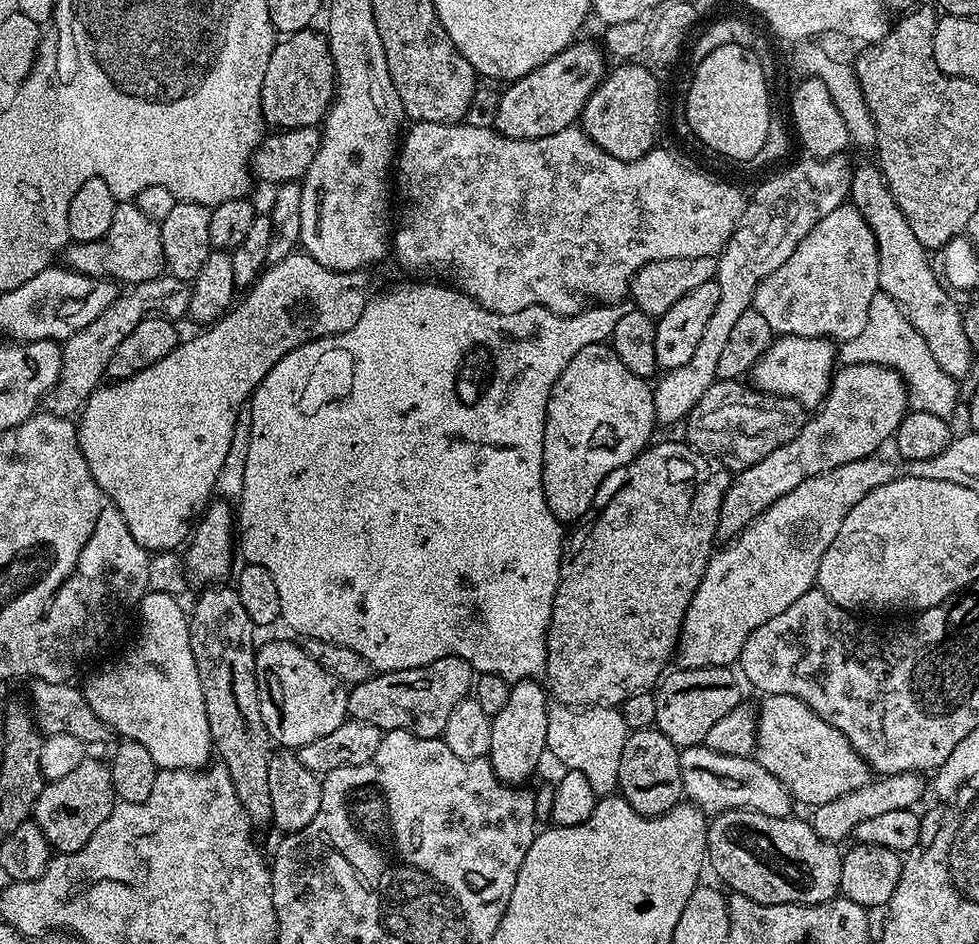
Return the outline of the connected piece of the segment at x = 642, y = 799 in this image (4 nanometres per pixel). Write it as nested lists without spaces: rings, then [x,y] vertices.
[[[654,726],[629,731],[626,746],[622,746],[622,762],[618,762],[618,788],[638,814],[660,816],[670,811],[684,796],[680,749]]]

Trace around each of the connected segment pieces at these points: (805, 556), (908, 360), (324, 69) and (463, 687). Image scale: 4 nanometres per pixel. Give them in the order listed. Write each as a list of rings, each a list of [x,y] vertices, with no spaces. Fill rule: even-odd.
[[[880,459],[846,462],[814,478],[806,478],[802,486],[794,486],[790,494],[778,498],[778,502],[768,507],[735,540],[725,543],[721,552],[720,549],[713,551],[706,574],[686,610],[686,618],[680,631],[680,668],[723,668],[735,665],[740,659],[740,651],[746,638],[750,638],[750,634],[758,630],[762,622],[774,618],[774,614],[782,614],[782,610],[786,610],[790,602],[798,602],[802,594],[813,591],[822,554],[826,554],[830,542],[838,538],[838,530],[842,530],[846,514],[850,514],[853,506],[862,502],[868,492],[878,490],[878,486],[886,486],[894,479],[891,466]]]
[[[877,292],[872,299],[862,334],[853,340],[843,341],[842,356],[849,364],[881,364],[883,368],[894,369],[908,385],[908,403],[915,411],[948,418],[956,408],[957,381],[938,366],[926,338],[914,330],[902,309],[885,292]]]
[[[305,30],[285,35],[266,62],[260,105],[265,125],[276,130],[311,128],[323,121],[336,95],[336,71],[323,31]]]
[[[447,656],[435,660],[421,668],[411,668],[401,672],[382,672],[374,674],[366,682],[351,685],[348,693],[348,714],[351,719],[370,722],[370,726],[378,726],[381,733],[393,732],[401,728],[422,738],[435,740],[443,737],[446,718],[450,718],[450,710],[458,706],[473,691],[474,669],[457,656]]]

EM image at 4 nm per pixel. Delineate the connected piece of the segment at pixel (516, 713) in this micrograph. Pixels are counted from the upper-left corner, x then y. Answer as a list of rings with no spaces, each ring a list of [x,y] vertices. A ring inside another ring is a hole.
[[[539,679],[517,680],[511,685],[506,706],[492,717],[490,750],[487,759],[492,761],[494,774],[504,784],[523,785],[532,776],[532,771],[546,756],[546,726],[548,725],[549,693]]]

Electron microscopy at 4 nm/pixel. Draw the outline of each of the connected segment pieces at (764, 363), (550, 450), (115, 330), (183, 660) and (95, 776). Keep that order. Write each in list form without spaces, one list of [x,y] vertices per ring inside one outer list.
[[[777,335],[775,337],[775,339],[773,339],[772,345],[770,345],[770,347],[768,349],[766,349],[766,351],[764,351],[764,353],[762,354],[762,358],[758,358],[758,362],[752,367],[752,371],[750,373],[750,380],[753,380],[753,382],[751,381],[751,383],[753,385],[755,385],[755,387],[757,389],[759,389],[759,391],[761,391],[767,395],[774,396],[777,398],[782,397],[782,396],[788,396],[792,400],[798,401],[798,403],[801,404],[801,406],[804,407],[804,409],[815,410],[815,409],[819,408],[821,404],[824,403],[824,399],[828,397],[828,392],[830,391],[830,389],[832,389],[832,380],[834,377],[834,369],[837,367],[836,356],[837,356],[837,360],[838,360],[837,349],[835,352],[835,350],[832,349],[832,347],[834,347],[833,341],[831,339],[825,338],[823,336],[781,336],[781,335]]]
[[[607,343],[586,346],[578,350],[578,354],[570,358],[570,362],[566,362],[562,374],[550,390],[544,427],[542,486],[546,502],[552,505],[552,512],[557,520],[579,522],[585,519],[597,503],[600,483],[611,472],[612,475],[619,473],[622,466],[629,464],[635,456],[649,447],[653,439],[652,424],[656,420],[652,393],[649,381],[626,370],[626,366],[622,366],[622,358],[618,358],[618,354]]]
[[[162,274],[150,282],[133,284],[127,290],[121,291],[116,300],[94,322],[63,341],[60,350],[60,377],[44,397],[43,407],[53,416],[75,417],[83,409],[88,397],[101,387],[108,371],[110,354],[114,354],[118,342],[122,342],[122,338],[126,338],[126,334],[130,334],[130,330],[134,330],[134,326],[138,326],[138,322],[142,322],[147,316],[159,314],[165,320],[173,322],[179,321],[179,316],[185,317],[191,293],[191,287],[185,281],[167,274]]]
[[[145,592],[138,605],[140,633],[136,641],[109,668],[94,673],[82,684],[82,691],[90,710],[94,710],[94,714],[98,714],[98,718],[102,718],[102,722],[115,735],[117,732],[117,737],[137,740],[146,746],[146,750],[150,750],[150,758],[154,758],[157,769],[200,770],[213,759],[214,749],[210,722],[206,718],[206,702],[202,698],[202,682],[198,678],[198,666],[194,666],[194,654],[190,650],[189,613],[178,601],[170,593]]]
[[[85,758],[80,765],[75,766],[70,774],[45,783],[44,789],[36,799],[34,819],[42,834],[48,839],[49,845],[57,853],[67,854],[82,850],[86,842],[106,822],[106,818],[114,807],[112,791],[112,770],[107,763],[100,760]]]

